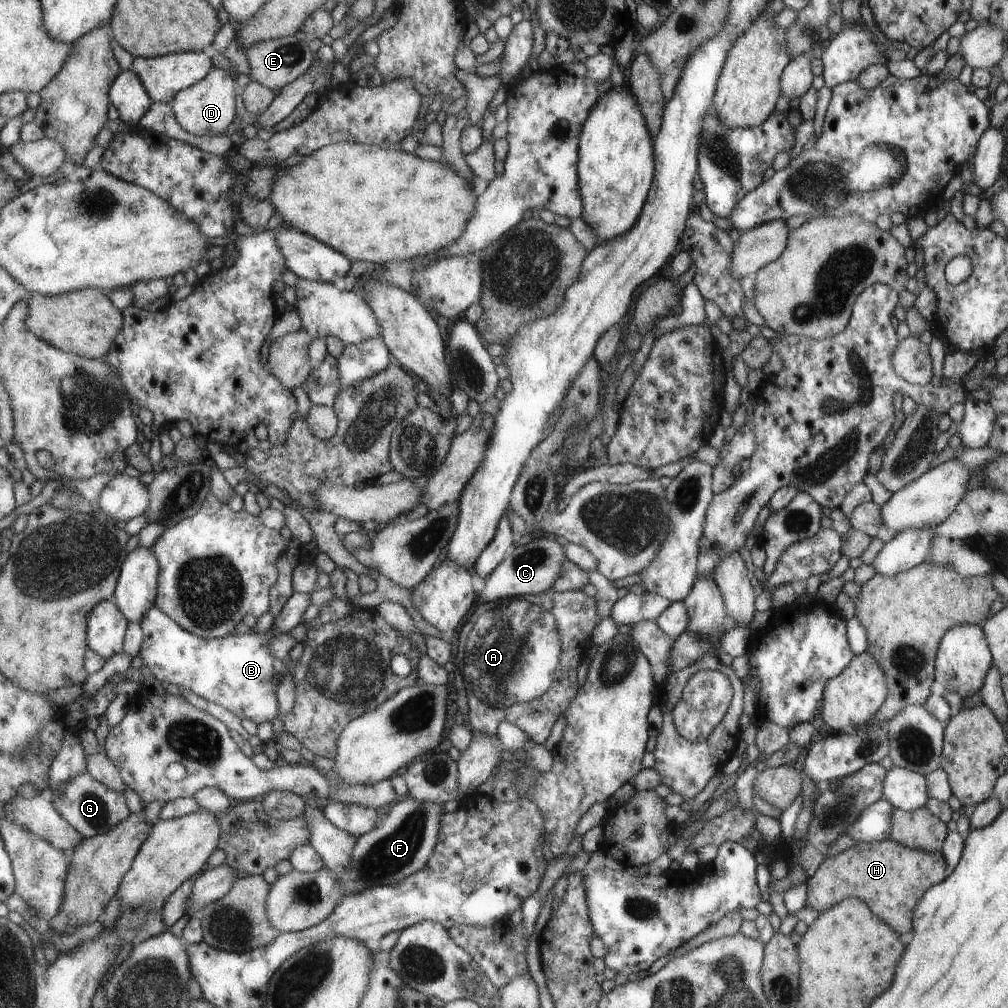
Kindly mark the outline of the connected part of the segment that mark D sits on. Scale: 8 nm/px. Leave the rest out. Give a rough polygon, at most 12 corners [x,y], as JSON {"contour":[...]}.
{"contour":[[216,68],[176,94],[181,126],[223,135],[237,116],[238,85]]}

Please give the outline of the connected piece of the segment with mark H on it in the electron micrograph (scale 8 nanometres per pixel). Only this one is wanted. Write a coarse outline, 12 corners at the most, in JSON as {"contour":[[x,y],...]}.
{"contour":[[889,839],[827,857],[807,880],[818,912],[847,897],[897,934],[943,881],[941,852]]}

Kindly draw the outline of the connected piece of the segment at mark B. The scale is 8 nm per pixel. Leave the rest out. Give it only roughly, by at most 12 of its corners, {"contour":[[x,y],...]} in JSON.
{"contour":[[154,604],[139,656],[160,682],[256,725],[280,714],[270,642],[309,606],[269,630],[204,639]]}

